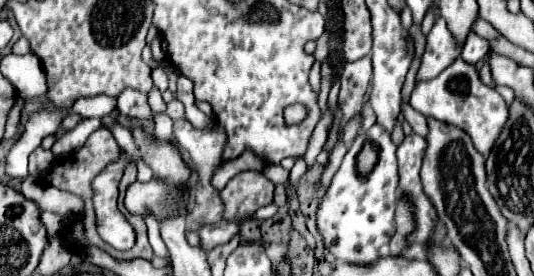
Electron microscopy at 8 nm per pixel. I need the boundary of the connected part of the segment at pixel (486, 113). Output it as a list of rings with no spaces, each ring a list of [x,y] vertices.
[[[461,58],[447,66],[437,78],[417,82],[411,94],[411,106],[419,110],[425,118],[435,118],[465,130],[473,138],[473,144],[481,154],[487,154],[491,150],[509,116],[509,106],[505,104],[501,94],[493,86],[487,86],[483,82],[479,84],[479,74],[475,66],[463,62]]]

